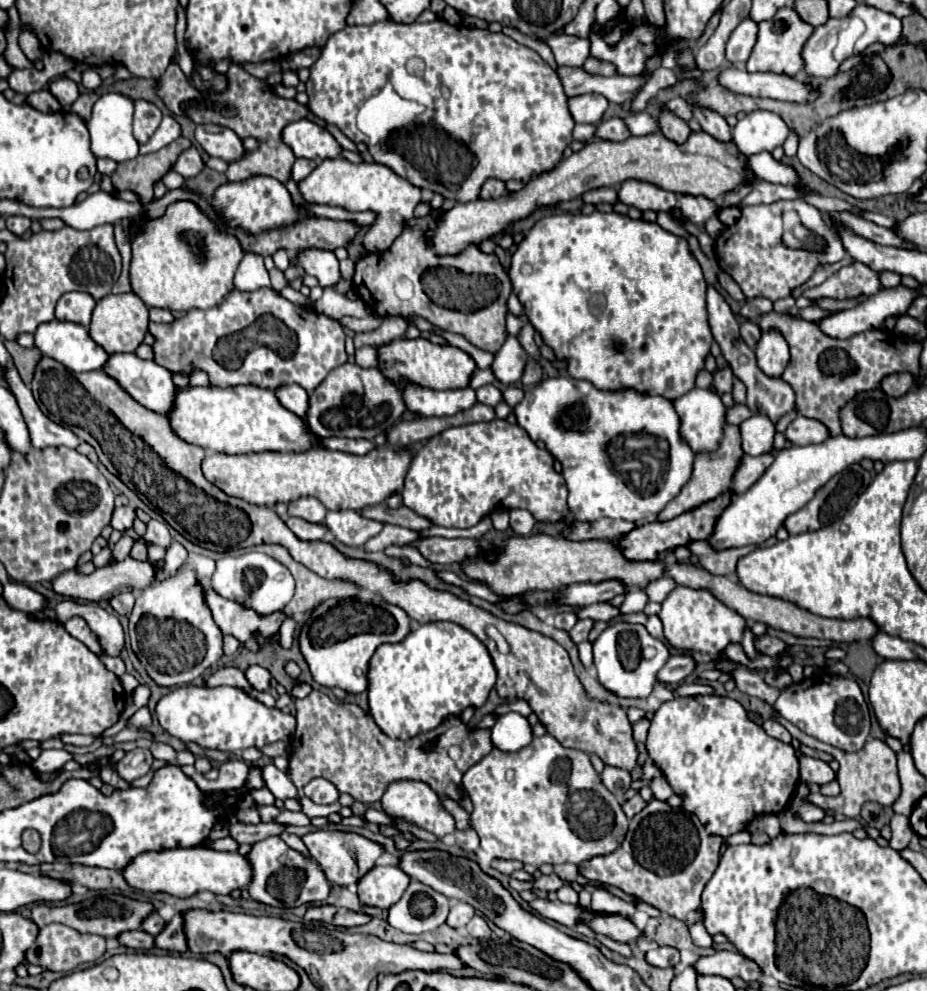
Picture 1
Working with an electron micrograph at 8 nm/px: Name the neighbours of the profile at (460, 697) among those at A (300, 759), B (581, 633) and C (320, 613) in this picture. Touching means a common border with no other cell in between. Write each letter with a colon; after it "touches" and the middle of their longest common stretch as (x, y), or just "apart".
A: touches (410, 737)
B: apart
C: touches (375, 652)

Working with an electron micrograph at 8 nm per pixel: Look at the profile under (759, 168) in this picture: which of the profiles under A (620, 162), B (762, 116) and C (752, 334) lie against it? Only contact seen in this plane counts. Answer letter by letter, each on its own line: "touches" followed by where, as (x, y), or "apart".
A: touches (748, 166)
B: touches (759, 153)
C: apart

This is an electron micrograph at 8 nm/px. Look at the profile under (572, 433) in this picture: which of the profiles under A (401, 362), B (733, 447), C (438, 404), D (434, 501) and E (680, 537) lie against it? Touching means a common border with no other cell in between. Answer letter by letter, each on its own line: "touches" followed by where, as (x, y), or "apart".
A: apart
B: touches (681, 488)
C: apart
D: touches (567, 495)
E: touches (645, 522)

